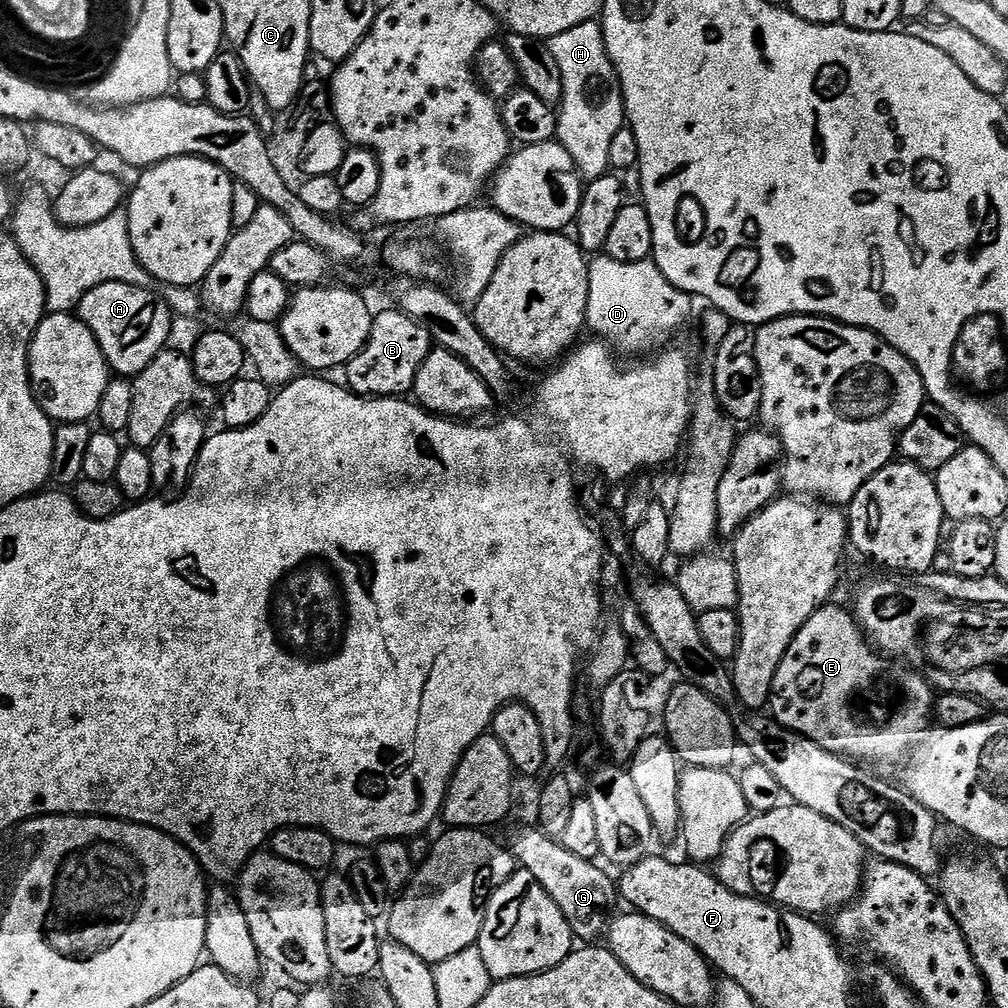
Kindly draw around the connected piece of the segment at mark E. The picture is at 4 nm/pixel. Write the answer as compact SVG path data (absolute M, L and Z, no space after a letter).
M829 602L809 618L802 630L798 630L774 674L771 719L840 757L856 762L873 760L876 764L903 761L929 735L928 727L933 727L934 689L927 676L903 663L896 663L900 662L893 662L873 647L849 609L847 612L836 602Z

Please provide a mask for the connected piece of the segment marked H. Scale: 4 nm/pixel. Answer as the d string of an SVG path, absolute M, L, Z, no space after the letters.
M588 21L548 38L550 54L561 67L563 98L558 105L557 141L574 159L583 179L596 180L610 170L611 139L625 127L627 112L617 70L606 50L603 25Z

